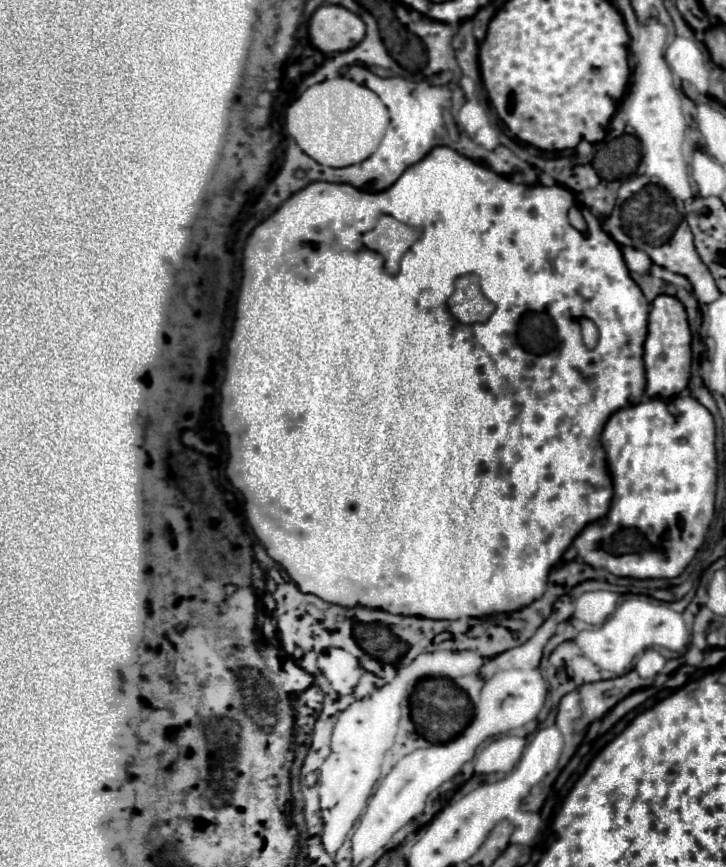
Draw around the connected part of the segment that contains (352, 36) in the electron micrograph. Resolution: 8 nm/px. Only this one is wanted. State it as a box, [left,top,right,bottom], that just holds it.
[308,4,364,52]

